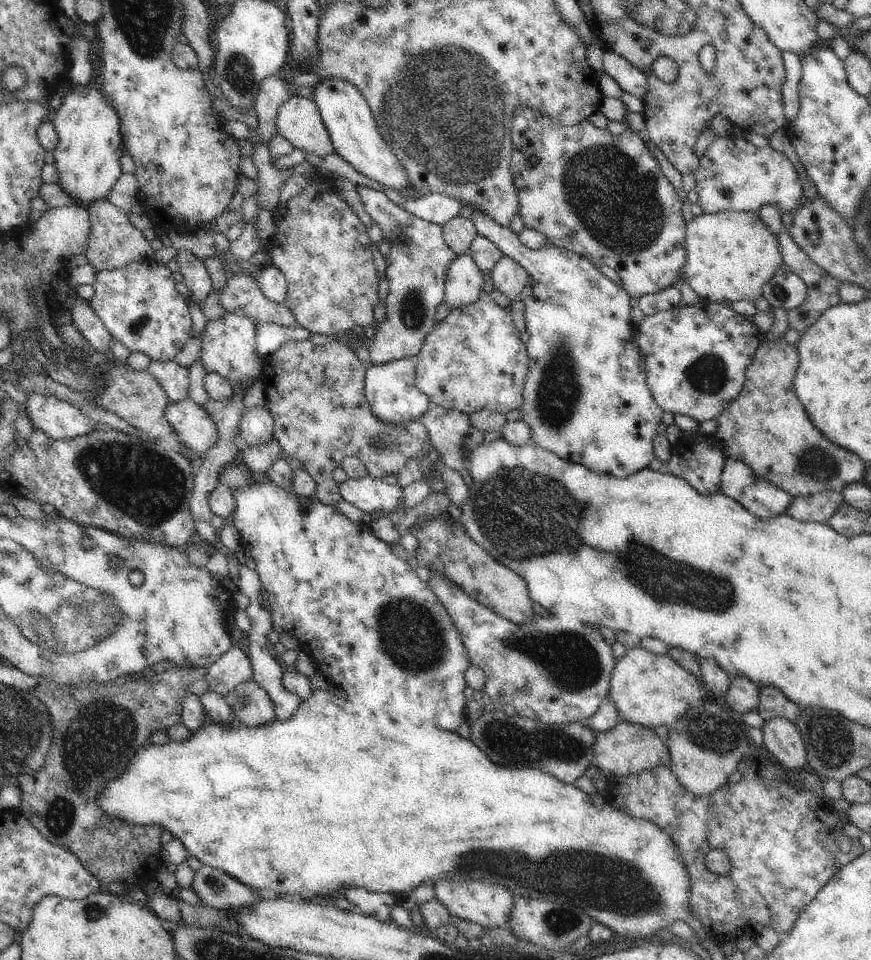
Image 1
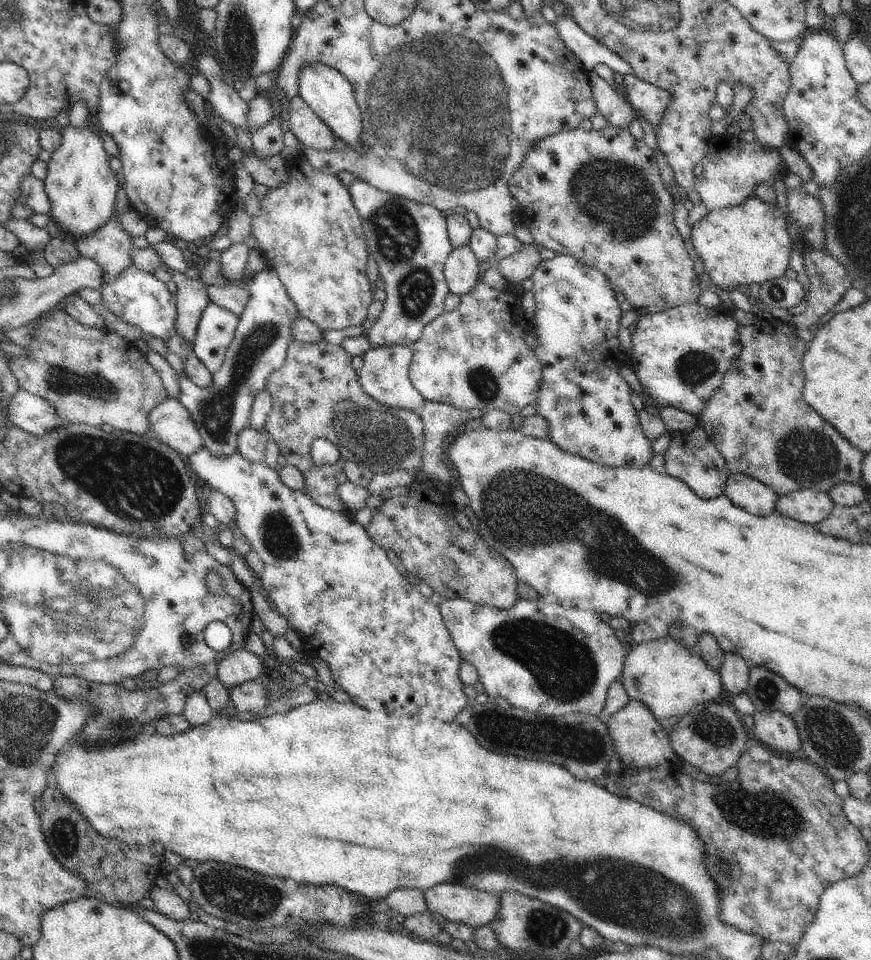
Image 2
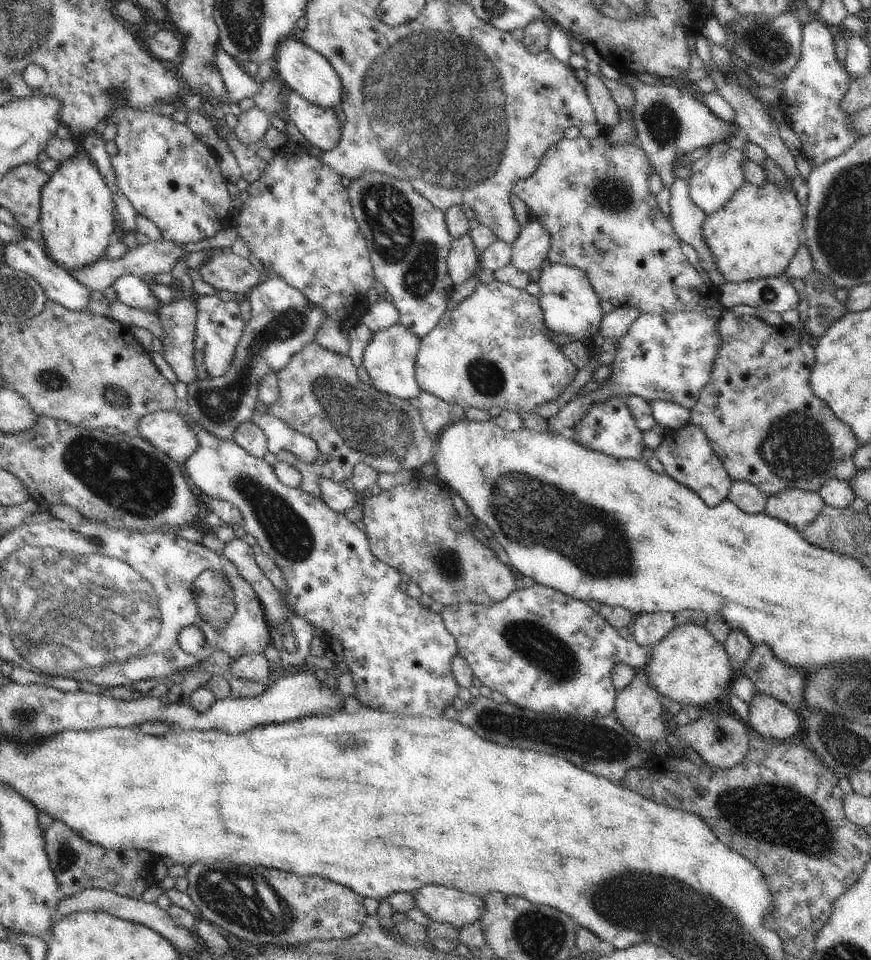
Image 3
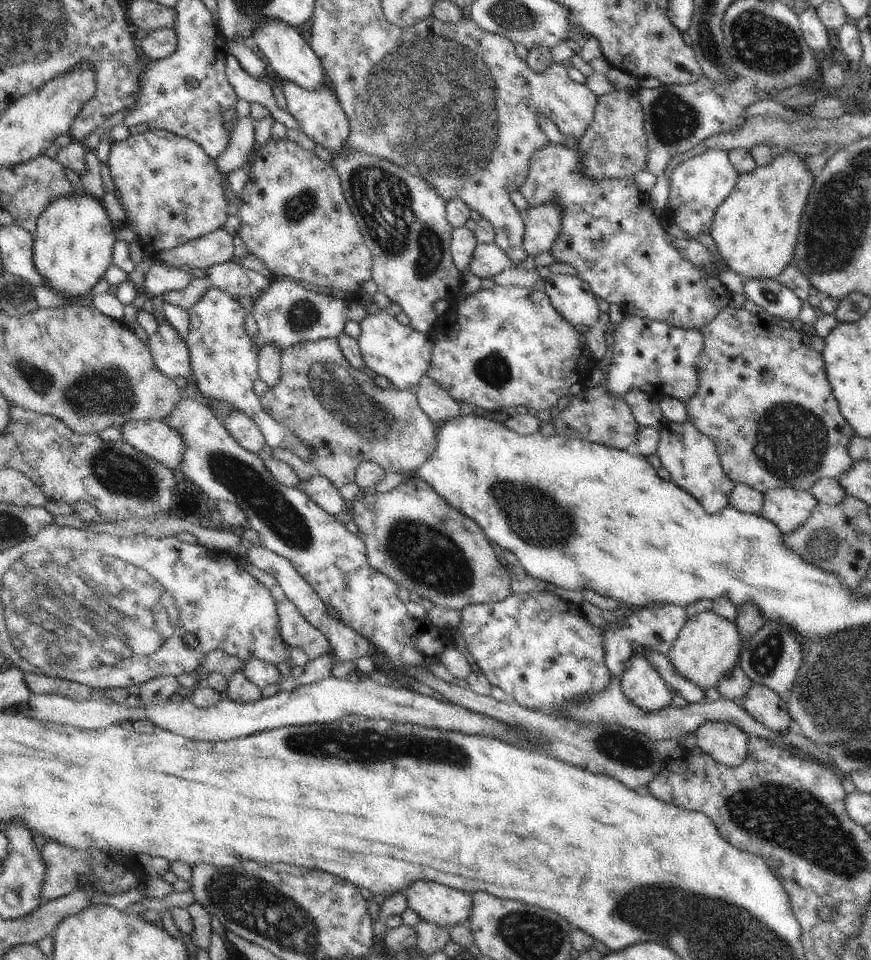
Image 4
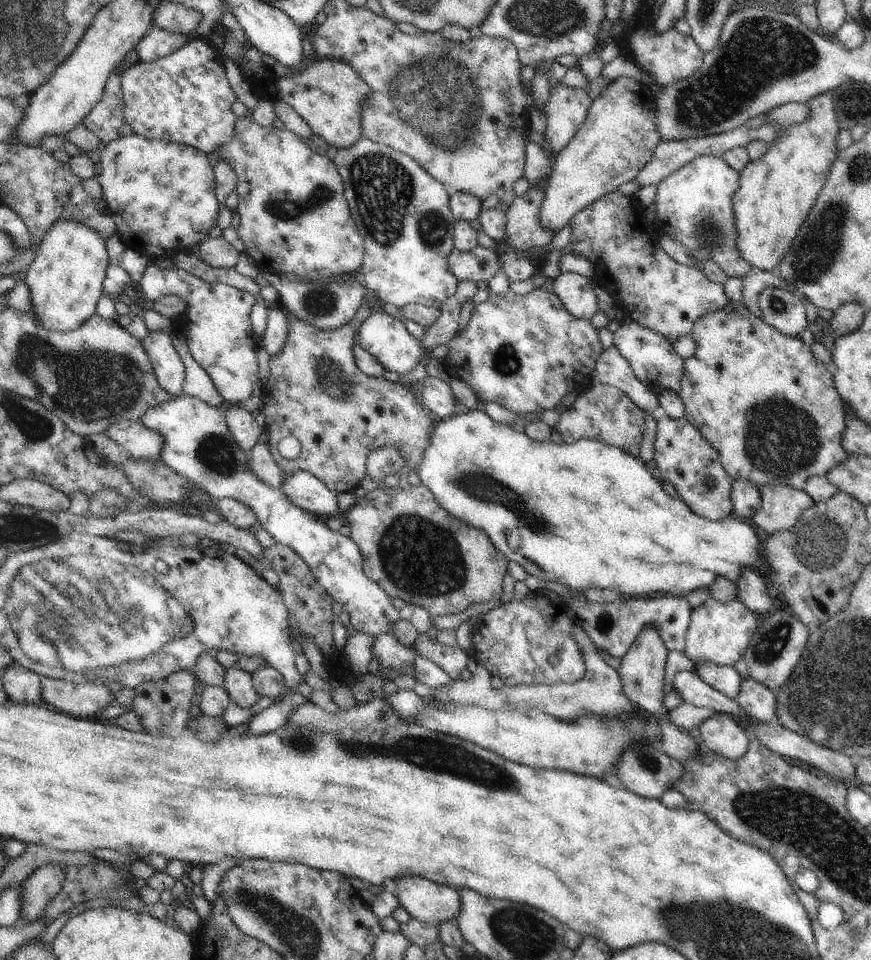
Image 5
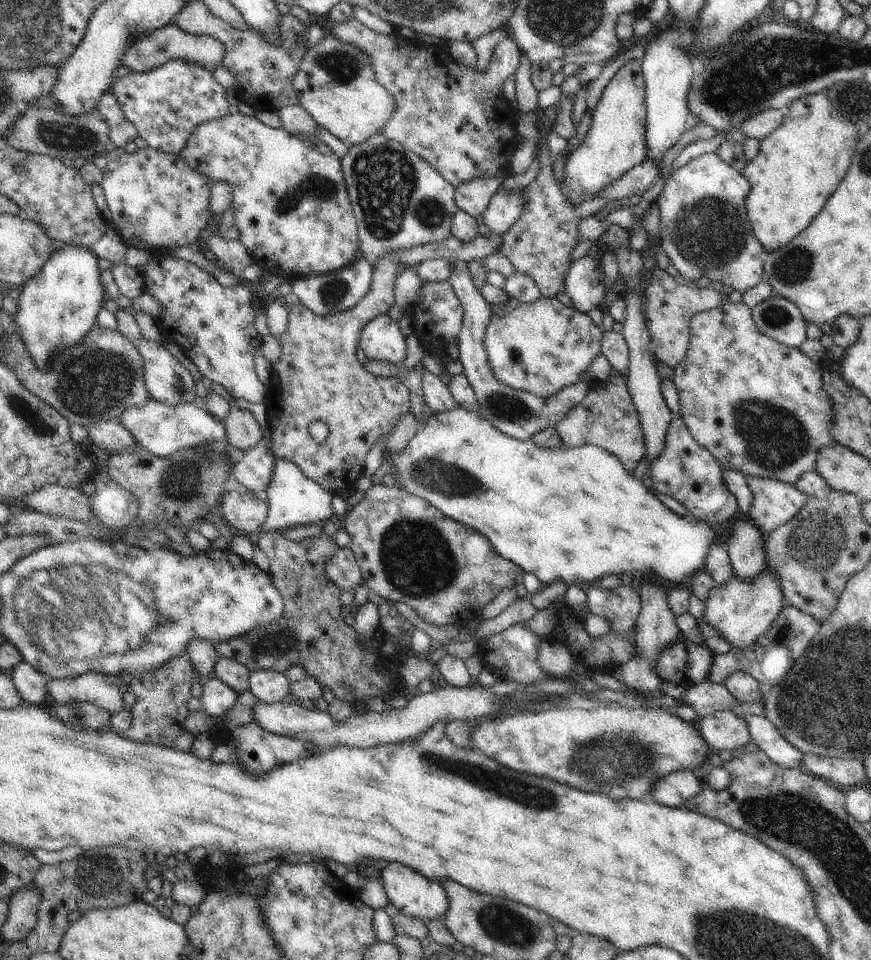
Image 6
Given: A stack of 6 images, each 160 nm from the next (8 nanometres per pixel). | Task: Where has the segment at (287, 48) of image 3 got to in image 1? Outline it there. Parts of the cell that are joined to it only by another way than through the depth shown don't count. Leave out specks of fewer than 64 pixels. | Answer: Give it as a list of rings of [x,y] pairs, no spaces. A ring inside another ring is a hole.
[[[325,77],[313,86],[312,94],[336,152],[360,174],[376,180],[383,189],[390,186],[399,192],[406,190],[408,175],[380,136],[370,105],[360,90],[349,80]]]

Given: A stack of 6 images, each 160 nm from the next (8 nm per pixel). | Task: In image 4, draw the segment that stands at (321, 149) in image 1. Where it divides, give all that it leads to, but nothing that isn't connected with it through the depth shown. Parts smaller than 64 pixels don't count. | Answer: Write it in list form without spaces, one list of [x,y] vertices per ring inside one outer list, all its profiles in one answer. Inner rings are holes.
[[[290,81],[282,82],[281,89],[287,102],[287,111],[300,123],[301,130],[306,136],[316,144],[328,148],[332,154],[346,146],[351,133],[350,121],[334,91],[325,84],[308,90]]]

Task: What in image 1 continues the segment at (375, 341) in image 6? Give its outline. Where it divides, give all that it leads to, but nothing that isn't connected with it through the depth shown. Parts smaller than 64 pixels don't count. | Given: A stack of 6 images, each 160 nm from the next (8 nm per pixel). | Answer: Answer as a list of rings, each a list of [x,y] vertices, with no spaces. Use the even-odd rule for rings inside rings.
[[[416,356],[398,359],[384,364],[370,364],[365,374],[365,399],[371,411],[386,424],[405,425],[419,419],[432,402],[415,383]]]

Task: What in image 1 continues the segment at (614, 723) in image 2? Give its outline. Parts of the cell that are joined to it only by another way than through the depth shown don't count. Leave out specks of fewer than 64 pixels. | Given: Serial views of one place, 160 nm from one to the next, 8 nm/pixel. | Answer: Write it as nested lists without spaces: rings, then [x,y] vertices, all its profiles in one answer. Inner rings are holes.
[[[619,720],[609,731],[600,733],[594,745],[595,759],[593,764],[598,766],[599,774],[609,781],[612,777],[625,777],[649,771],[654,767],[670,768],[671,756],[664,743],[654,729],[636,723]]]

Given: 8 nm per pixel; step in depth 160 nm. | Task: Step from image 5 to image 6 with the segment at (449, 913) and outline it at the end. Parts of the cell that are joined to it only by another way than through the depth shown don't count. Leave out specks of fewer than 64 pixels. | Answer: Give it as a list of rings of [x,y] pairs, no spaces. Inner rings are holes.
[[[388,864],[380,880],[389,902],[403,915],[429,922],[448,910],[448,895],[440,882],[428,880],[404,864]]]

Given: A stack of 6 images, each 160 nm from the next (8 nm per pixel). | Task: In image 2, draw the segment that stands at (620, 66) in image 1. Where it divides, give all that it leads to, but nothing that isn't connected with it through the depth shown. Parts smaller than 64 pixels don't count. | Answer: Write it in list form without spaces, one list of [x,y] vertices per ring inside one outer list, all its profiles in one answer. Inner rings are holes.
[[[633,72],[623,76],[622,84],[627,92],[627,100],[646,122],[656,128],[662,122],[665,109],[673,101],[673,96],[663,88],[643,81]]]

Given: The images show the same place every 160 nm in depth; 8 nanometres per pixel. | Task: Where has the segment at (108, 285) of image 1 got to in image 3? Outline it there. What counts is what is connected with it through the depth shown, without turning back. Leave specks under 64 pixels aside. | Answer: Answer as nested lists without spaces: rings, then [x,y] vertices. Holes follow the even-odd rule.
[[[126,273],[119,276],[113,284],[118,301],[129,307],[138,307],[145,311],[156,313],[164,305],[152,294],[150,285],[142,277]]]

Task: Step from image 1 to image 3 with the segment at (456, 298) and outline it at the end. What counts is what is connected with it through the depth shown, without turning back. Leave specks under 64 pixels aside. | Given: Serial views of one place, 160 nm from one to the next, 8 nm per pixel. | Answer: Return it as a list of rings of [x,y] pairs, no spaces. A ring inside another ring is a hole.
[[[469,233],[453,239],[447,256],[447,271],[454,286],[464,284],[476,274],[478,265],[479,254]]]

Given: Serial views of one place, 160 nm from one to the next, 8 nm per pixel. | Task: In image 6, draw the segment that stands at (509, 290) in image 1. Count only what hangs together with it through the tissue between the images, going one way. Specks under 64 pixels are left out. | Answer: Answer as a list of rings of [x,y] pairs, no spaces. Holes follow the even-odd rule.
[[[643,59],[630,60],[620,67],[610,80],[607,87],[603,90],[603,95],[591,117],[592,125],[584,143],[580,144],[572,152],[570,159],[565,164],[566,179],[561,188],[564,194],[566,194],[569,203],[574,207],[579,206],[583,200],[594,198],[602,189],[610,185],[611,182],[619,179],[625,172],[642,164],[647,159],[645,143],[645,78],[641,67],[642,61]]]

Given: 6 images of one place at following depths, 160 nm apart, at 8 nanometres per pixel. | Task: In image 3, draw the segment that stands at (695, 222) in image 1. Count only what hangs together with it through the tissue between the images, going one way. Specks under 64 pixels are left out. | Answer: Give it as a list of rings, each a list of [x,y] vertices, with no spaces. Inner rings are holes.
[[[788,180],[785,187],[775,182],[766,181],[762,186],[756,186],[748,181],[734,193],[729,201],[716,212],[708,215],[703,224],[703,235],[706,244],[713,252],[717,268],[727,282],[741,283],[766,277],[779,277],[785,274],[787,266],[798,250],[803,240],[804,207],[796,197],[796,190]]]

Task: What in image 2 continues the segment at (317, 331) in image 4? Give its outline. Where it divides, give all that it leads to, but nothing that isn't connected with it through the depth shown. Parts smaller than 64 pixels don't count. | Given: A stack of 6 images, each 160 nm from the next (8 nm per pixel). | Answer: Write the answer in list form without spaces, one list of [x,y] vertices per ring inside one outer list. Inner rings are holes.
[[[272,268],[258,272],[248,289],[251,297],[239,316],[234,338],[212,382],[202,388],[188,377],[180,378],[178,400],[188,409],[205,447],[217,457],[237,451],[240,431],[249,426],[256,395],[265,389],[270,374],[285,363],[288,347],[295,340],[291,328],[300,318],[297,306]]]

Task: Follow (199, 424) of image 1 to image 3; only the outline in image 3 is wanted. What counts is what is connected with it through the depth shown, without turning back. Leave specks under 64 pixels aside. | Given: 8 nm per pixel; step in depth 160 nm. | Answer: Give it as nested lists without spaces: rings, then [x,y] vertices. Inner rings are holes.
[[[178,409],[156,411],[143,416],[135,433],[165,452],[180,468],[199,445],[197,434],[187,425]]]

